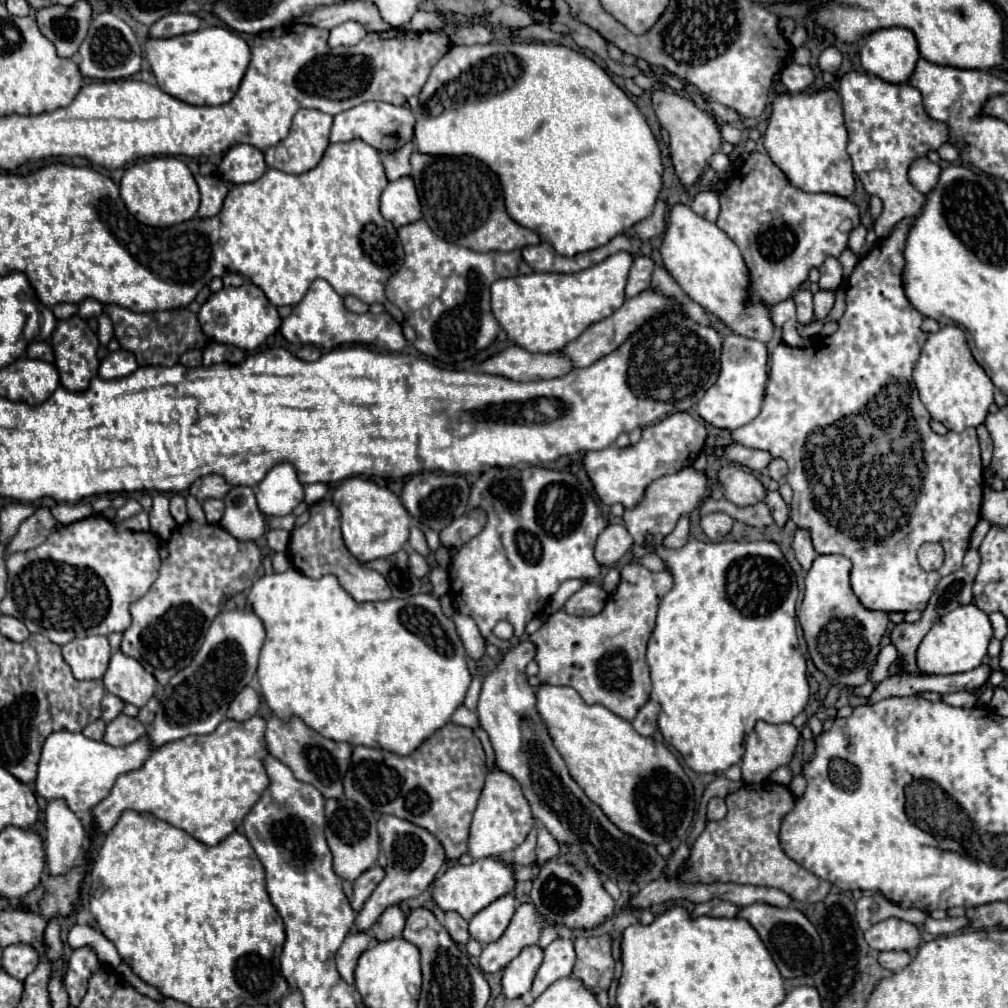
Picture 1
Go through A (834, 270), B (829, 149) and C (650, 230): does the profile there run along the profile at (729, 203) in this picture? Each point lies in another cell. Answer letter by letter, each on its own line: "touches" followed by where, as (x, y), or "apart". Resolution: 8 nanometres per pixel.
A: touches (825, 260)
B: touches (799, 187)
C: apart

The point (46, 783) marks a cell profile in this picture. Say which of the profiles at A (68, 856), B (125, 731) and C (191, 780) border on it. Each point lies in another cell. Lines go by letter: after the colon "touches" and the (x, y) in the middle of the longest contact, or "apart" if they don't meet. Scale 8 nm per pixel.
A: touches (67, 805)
B: touches (122, 745)
C: touches (122, 775)

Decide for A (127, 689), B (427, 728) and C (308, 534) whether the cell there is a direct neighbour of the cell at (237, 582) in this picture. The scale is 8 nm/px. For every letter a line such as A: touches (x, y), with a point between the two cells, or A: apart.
A: touches (142, 666)
B: touches (252, 583)
C: apart

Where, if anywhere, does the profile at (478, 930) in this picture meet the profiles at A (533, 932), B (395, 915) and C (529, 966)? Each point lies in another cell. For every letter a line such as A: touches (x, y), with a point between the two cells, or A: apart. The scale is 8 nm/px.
A: touches (505, 928)
B: apart
C: apart

